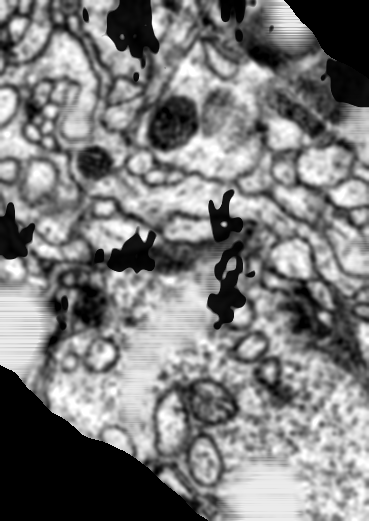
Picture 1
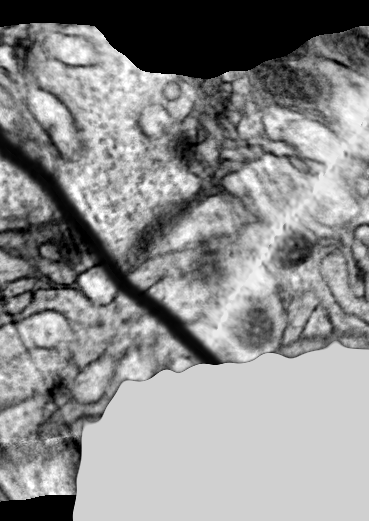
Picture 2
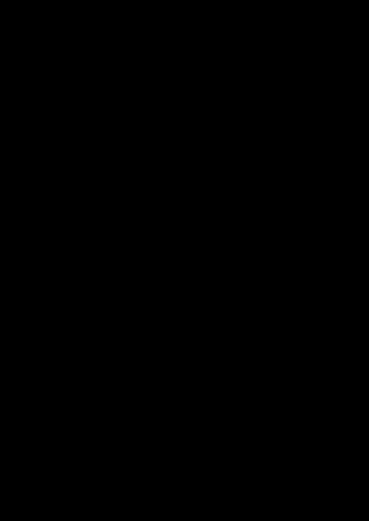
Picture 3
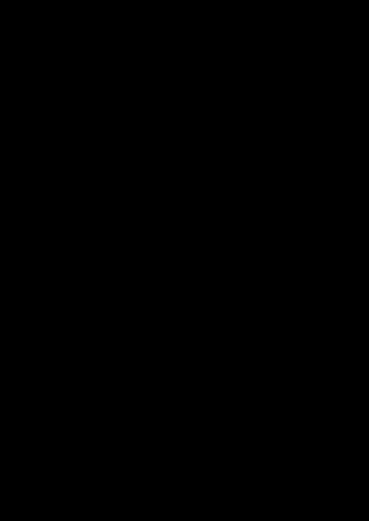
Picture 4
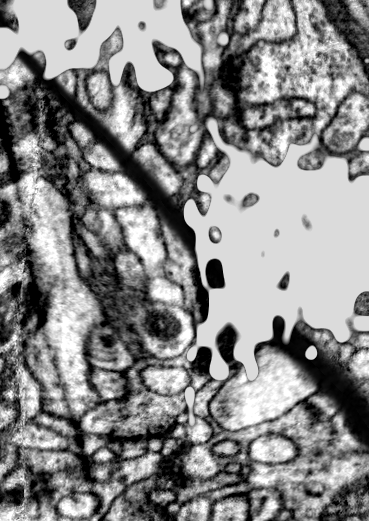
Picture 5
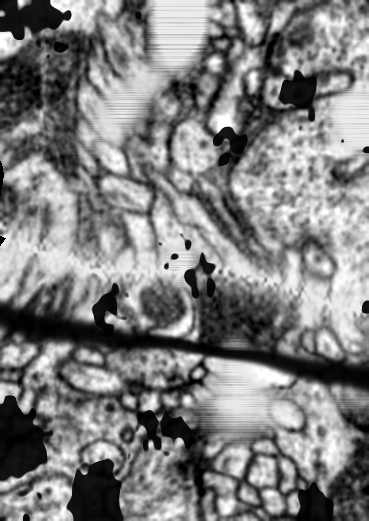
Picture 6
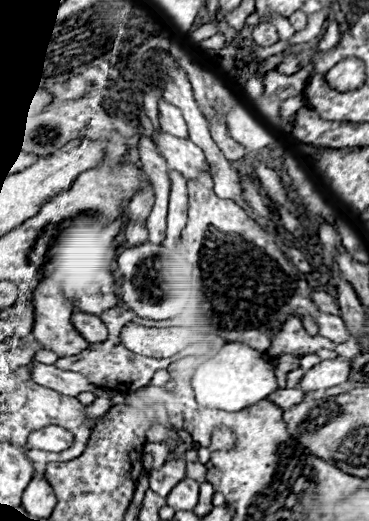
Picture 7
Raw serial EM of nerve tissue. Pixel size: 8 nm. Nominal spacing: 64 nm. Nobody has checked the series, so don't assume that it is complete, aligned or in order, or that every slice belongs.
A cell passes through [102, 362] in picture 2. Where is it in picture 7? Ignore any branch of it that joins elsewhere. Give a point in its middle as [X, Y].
[172, 119]

